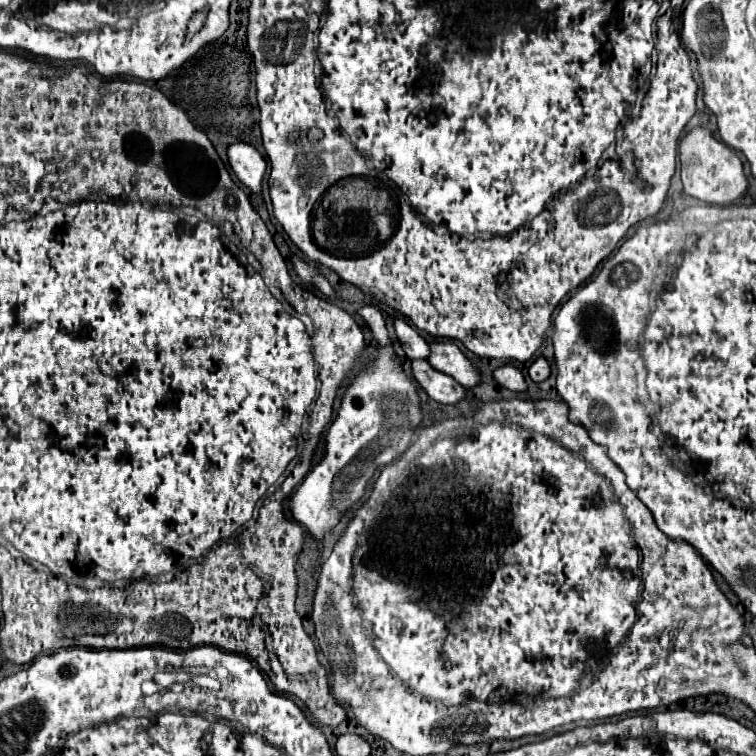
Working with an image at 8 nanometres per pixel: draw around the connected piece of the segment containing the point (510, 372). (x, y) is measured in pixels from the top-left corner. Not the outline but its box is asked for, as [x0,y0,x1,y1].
[495,365,527,393]

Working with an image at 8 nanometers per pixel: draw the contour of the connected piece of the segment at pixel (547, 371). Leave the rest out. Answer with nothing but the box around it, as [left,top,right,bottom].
[529,357,551,383]

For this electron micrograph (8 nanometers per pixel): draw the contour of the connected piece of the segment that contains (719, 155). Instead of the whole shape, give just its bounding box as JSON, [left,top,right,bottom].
[679,127,749,205]

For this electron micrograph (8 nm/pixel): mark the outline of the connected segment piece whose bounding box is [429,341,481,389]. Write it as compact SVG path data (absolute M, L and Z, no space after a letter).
M453 341L431 343L429 363L437 371L443 371L451 375L455 381L463 383L463 387L467 389L481 383L481 373L471 365L471 361L463 355L463 351Z

